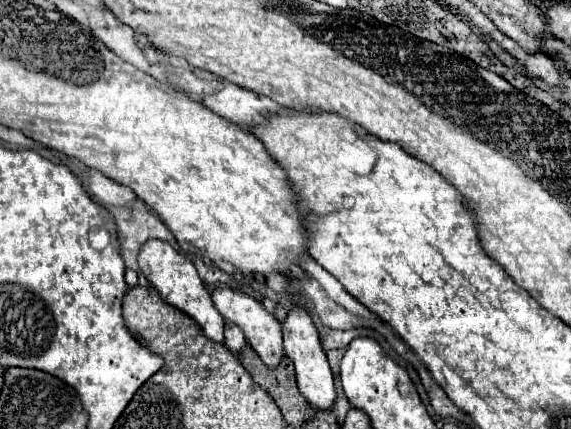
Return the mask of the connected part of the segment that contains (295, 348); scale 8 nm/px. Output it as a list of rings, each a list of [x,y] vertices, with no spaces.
[[[293,307],[283,323],[283,345],[285,355],[293,361],[295,373],[297,373],[297,385],[301,395],[307,399],[307,403],[317,411],[329,411],[335,405],[335,387],[333,387],[333,375],[325,357],[325,351],[321,349],[317,329],[311,321],[311,315],[301,309]]]

